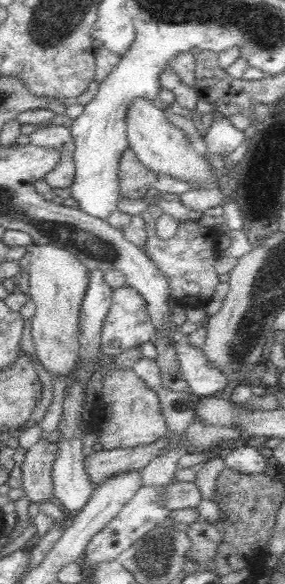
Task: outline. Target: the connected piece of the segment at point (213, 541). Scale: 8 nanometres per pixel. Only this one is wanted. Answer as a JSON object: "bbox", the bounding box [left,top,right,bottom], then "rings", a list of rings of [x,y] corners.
{"bbox":[186,520,221,560],"rings":[[[199,520],[191,523],[186,530],[186,535],[190,538],[190,554],[196,560],[209,560],[214,558],[217,546],[221,542],[221,531],[215,525],[206,520]]]}

